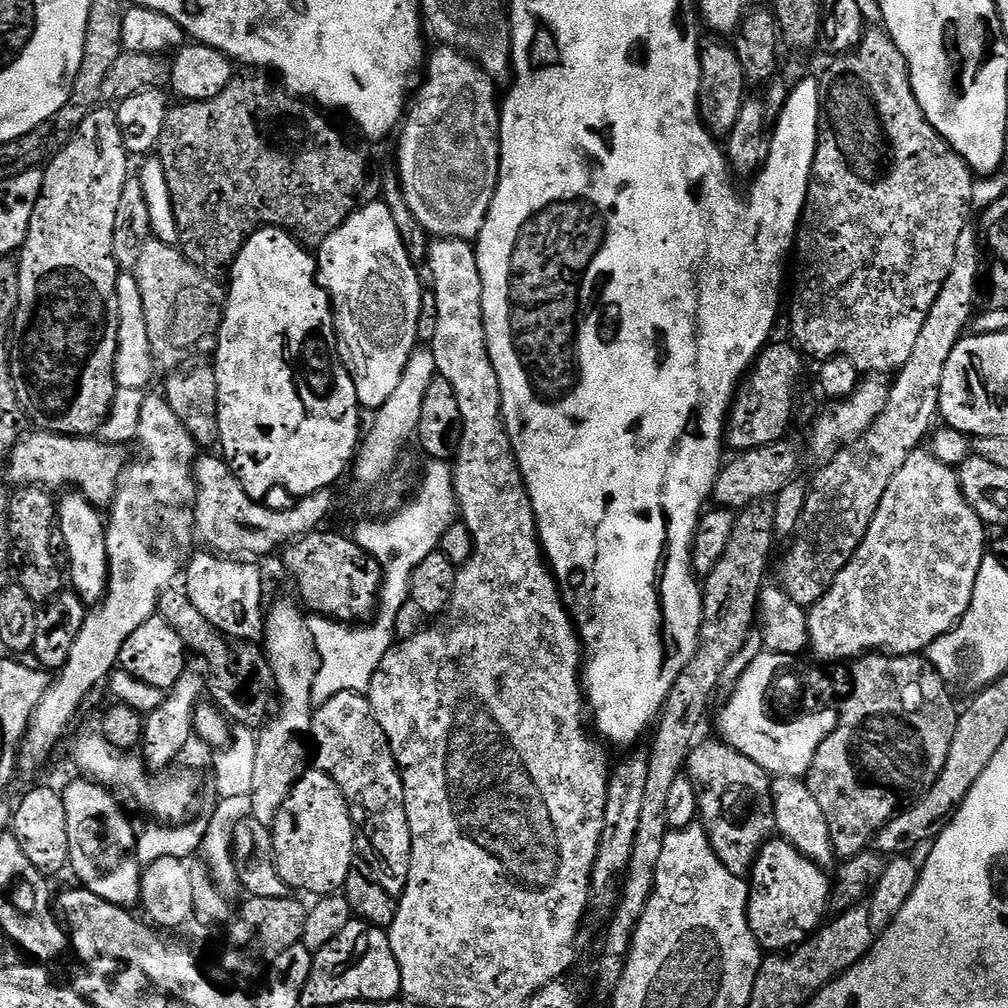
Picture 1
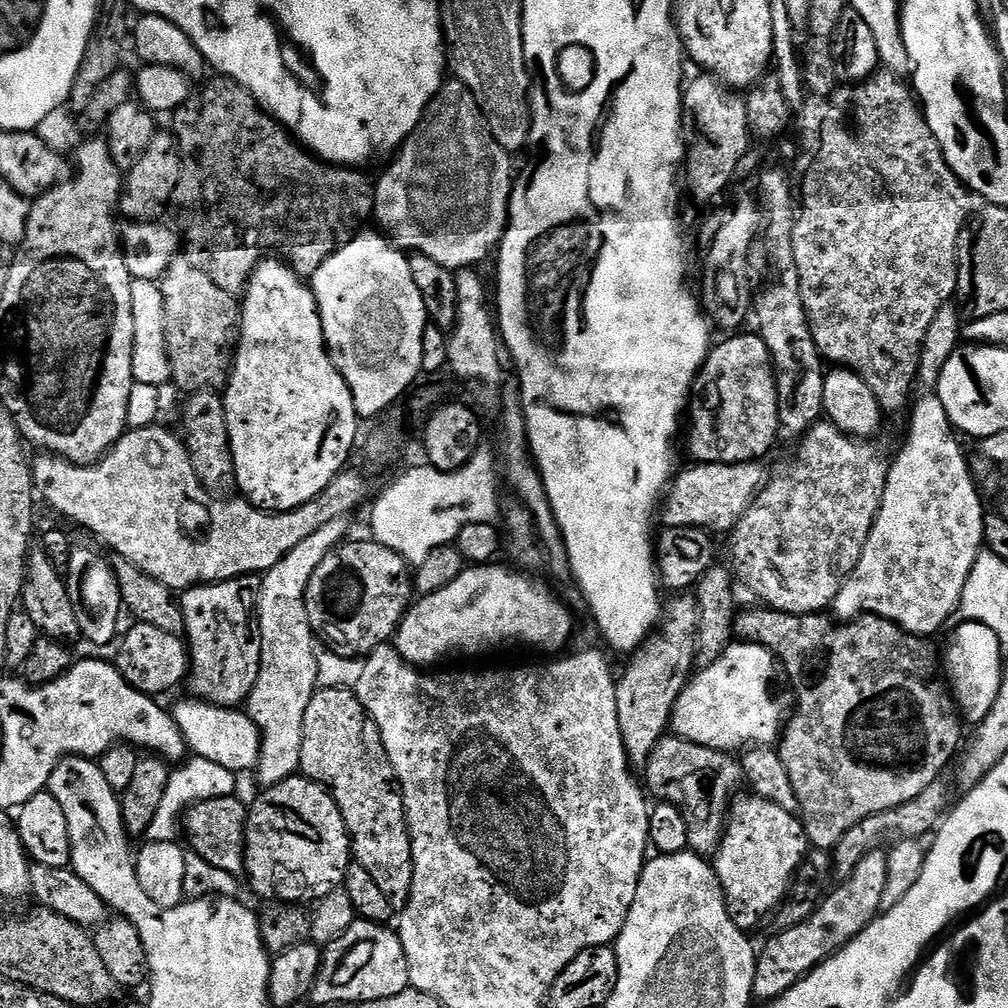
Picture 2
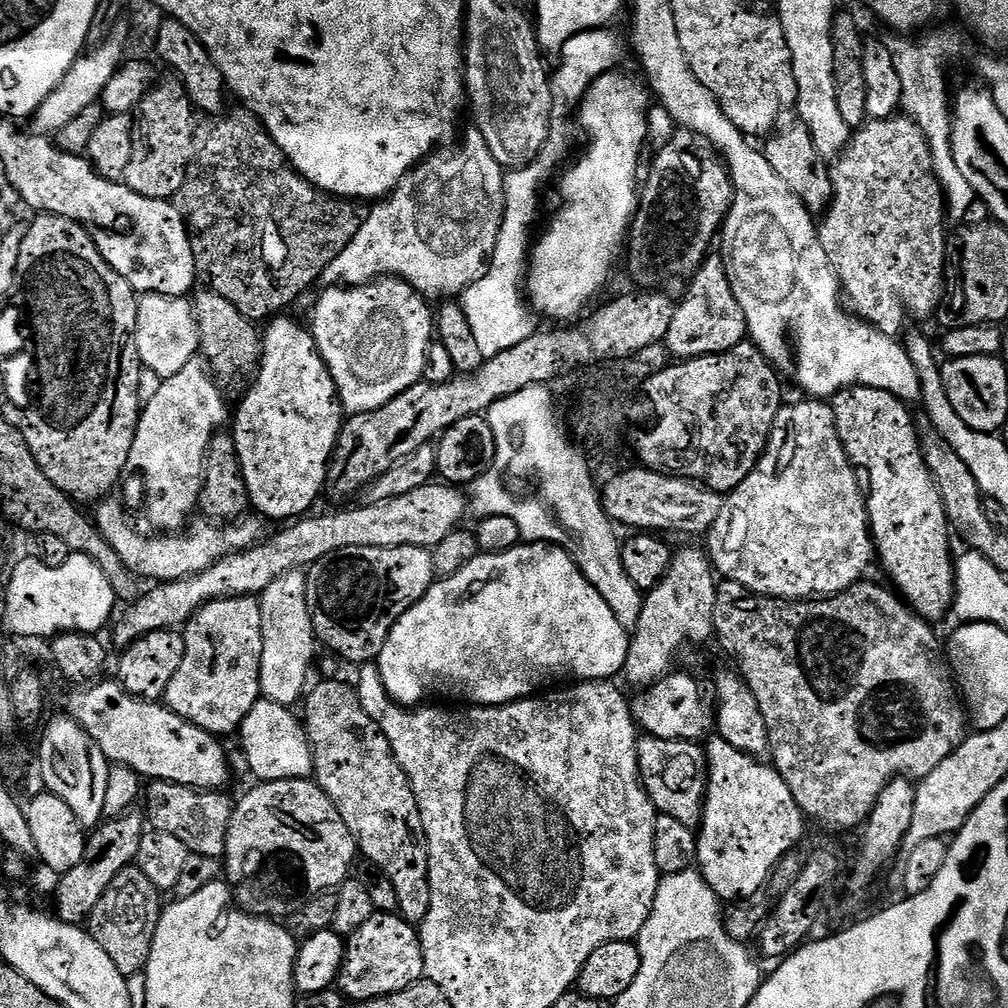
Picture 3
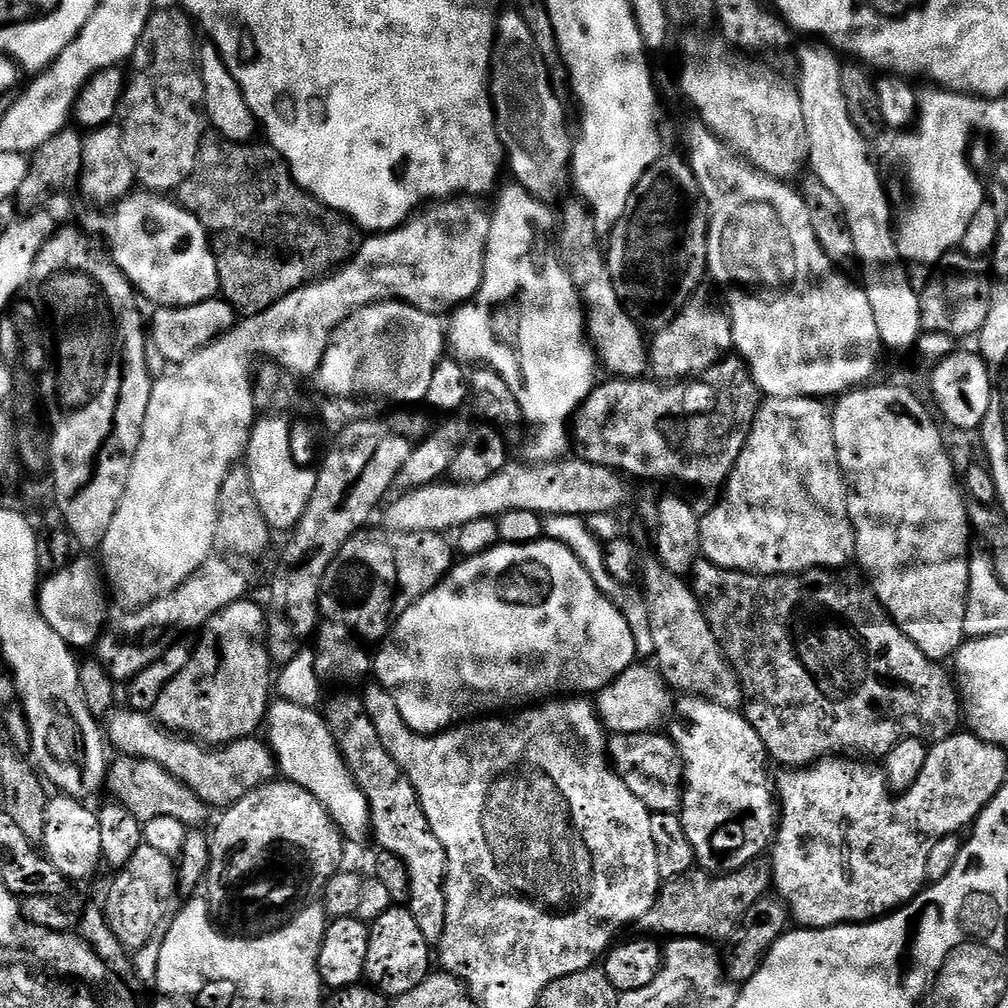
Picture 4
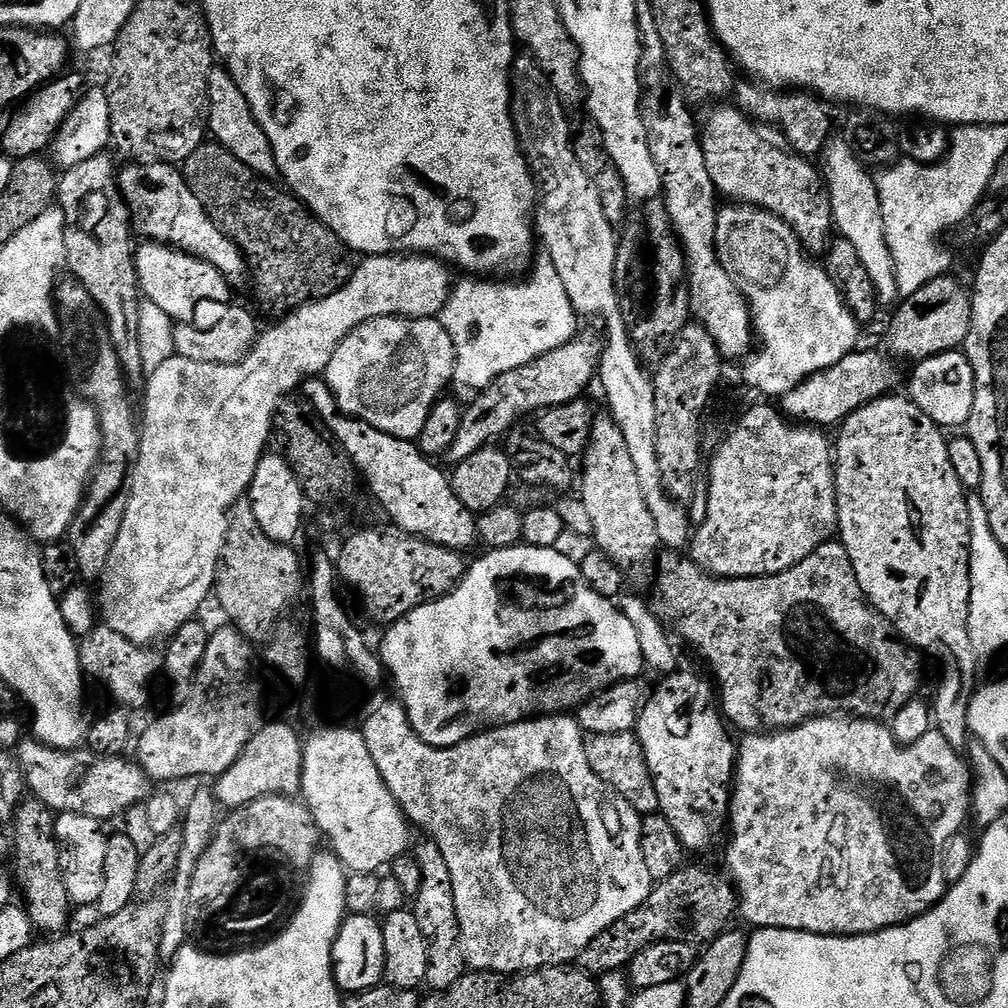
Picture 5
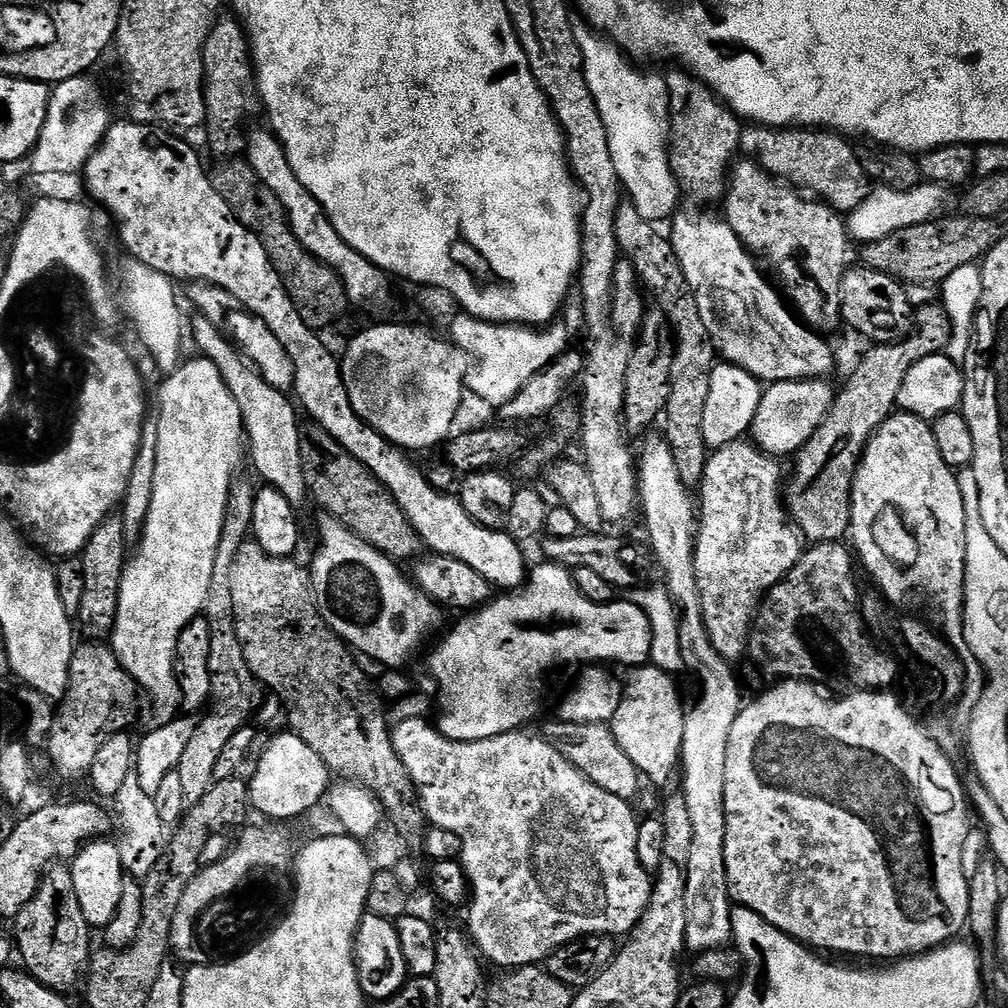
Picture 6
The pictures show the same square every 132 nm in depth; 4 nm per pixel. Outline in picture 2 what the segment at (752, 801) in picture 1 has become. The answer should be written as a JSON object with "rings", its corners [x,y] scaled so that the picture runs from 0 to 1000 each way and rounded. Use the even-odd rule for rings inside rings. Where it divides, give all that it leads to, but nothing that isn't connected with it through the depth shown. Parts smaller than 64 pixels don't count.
{"rings":[[[663,728],[653,736],[649,748],[643,754],[641,769],[642,785],[646,789],[648,786],[652,795],[673,800],[682,812],[685,819],[684,842],[692,849],[709,850],[718,833],[728,791],[735,785],[734,778],[738,774],[735,755],[729,749]]]}

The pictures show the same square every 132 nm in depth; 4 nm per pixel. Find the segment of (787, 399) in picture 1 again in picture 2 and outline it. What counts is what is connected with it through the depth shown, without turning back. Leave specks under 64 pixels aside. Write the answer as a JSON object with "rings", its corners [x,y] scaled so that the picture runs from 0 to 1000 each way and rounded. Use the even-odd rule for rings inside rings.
{"rings":[[[753,331],[734,332],[723,332],[707,344],[687,383],[683,448],[690,460],[754,458],[772,440],[772,387],[764,347]]]}

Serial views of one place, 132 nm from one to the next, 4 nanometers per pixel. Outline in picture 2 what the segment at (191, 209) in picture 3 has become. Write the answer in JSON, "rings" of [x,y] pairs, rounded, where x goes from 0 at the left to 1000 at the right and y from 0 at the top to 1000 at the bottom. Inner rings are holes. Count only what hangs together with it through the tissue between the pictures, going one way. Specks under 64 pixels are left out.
{"rings":[[[215,74],[214,79],[210,79],[202,88],[191,90],[187,100],[176,107],[173,112],[175,127],[173,134],[175,142],[182,150],[179,153],[179,172],[177,173],[177,185],[173,188],[171,198],[173,206],[179,209],[179,218],[183,221],[181,238],[187,241],[186,253],[195,266],[202,269],[212,278],[213,283],[218,284],[226,292],[237,295],[246,285],[246,280],[250,276],[250,270],[257,264],[259,258],[263,257],[264,252],[270,252],[275,246],[277,253],[282,261],[288,263],[300,276],[308,276],[327,256],[338,244],[346,242],[349,235],[358,229],[361,217],[370,213],[373,205],[373,185],[370,176],[365,176],[361,169],[353,165],[338,165],[327,163],[317,158],[316,155],[306,150],[292,138],[289,131],[282,124],[277,123],[267,111],[259,107],[258,102],[253,99],[245,89],[236,81],[229,79],[227,75]]]}

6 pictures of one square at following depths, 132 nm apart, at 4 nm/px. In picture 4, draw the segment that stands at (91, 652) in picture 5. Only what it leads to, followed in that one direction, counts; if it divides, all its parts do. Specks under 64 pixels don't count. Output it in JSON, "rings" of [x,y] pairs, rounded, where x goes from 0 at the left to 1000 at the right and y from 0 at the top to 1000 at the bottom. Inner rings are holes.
{"rings":[[[208,554],[184,579],[177,581],[177,585],[140,603],[124,606],[120,615],[113,616],[114,614],[112,614],[93,643],[94,650],[103,660],[104,665],[110,669],[112,675],[126,677],[137,669],[141,669],[141,665],[145,665],[145,661],[149,661],[149,657],[157,657],[157,653],[161,653],[161,649],[165,649],[169,640],[186,632],[183,631],[186,627],[192,626],[191,628],[193,628],[195,625],[201,624],[206,615],[216,610],[224,601],[243,594],[247,590],[246,571],[234,560],[237,559],[226,554]]]}

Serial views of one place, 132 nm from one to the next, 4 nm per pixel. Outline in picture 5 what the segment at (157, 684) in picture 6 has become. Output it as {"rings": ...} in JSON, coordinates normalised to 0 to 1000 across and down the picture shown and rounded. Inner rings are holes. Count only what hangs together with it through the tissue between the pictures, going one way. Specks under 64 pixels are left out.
{"rings":[[[390,252],[387,254],[367,254],[358,257],[353,264],[353,270],[347,276],[347,280],[343,280],[343,284],[339,284],[339,288],[335,288],[331,292],[327,292],[323,296],[318,298],[310,298],[307,302],[302,302],[300,305],[295,306],[278,315],[271,325],[266,325],[257,330],[254,342],[251,343],[246,352],[242,354],[241,357],[237,357],[234,361],[213,361],[212,359],[188,359],[188,355],[181,355],[180,353],[174,352],[169,354],[165,359],[161,359],[161,363],[157,363],[157,367],[153,367],[145,377],[145,384],[142,386],[143,389],[143,405],[141,401],[141,424],[139,427],[139,449],[137,450],[137,458],[135,459],[135,464],[131,468],[131,485],[129,486],[129,502],[125,502],[125,514],[121,514],[121,526],[117,526],[117,534],[111,540],[111,545],[109,546],[109,554],[105,558],[103,563],[103,568],[97,573],[97,579],[99,579],[99,593],[97,589],[97,607],[101,612],[103,610],[102,618],[109,625],[117,625],[117,629],[121,629],[121,633],[125,633],[129,637],[138,639],[140,641],[155,641],[155,638],[160,635],[160,637],[166,636],[169,632],[175,628],[176,625],[183,620],[186,615],[191,614],[195,610],[194,607],[202,599],[202,594],[205,591],[209,592],[211,590],[214,581],[214,563],[218,560],[218,551],[222,545],[222,539],[224,538],[224,530],[226,529],[226,518],[230,511],[231,504],[238,499],[240,493],[245,489],[247,482],[250,480],[250,475],[252,474],[252,466],[256,466],[256,458],[264,450],[264,445],[262,444],[266,440],[266,436],[272,433],[272,422],[274,419],[274,404],[277,403],[278,398],[283,396],[287,391],[299,384],[302,378],[307,375],[316,374],[325,365],[325,360],[327,355],[331,355],[331,347],[335,347],[335,343],[346,333],[347,330],[352,327],[355,323],[359,323],[359,319],[364,317],[370,317],[371,315],[379,315],[380,313],[408,313],[410,315],[433,315],[436,314],[437,309],[442,304],[443,298],[447,296],[448,288],[450,285],[450,275],[448,276],[449,267],[445,265],[441,259],[424,252]]]}

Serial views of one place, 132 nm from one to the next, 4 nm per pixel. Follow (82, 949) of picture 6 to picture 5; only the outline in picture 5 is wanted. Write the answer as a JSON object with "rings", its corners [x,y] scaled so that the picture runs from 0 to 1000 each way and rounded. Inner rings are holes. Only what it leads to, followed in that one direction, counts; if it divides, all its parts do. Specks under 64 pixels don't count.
{"rings":[[[26,792],[20,797],[14,814],[14,845],[20,848],[16,855],[20,863],[18,873],[24,876],[24,889],[28,892],[26,900],[33,919],[40,927],[63,926],[67,917],[69,894],[63,874],[60,837],[56,833],[56,812],[57,807],[41,794]]]}

